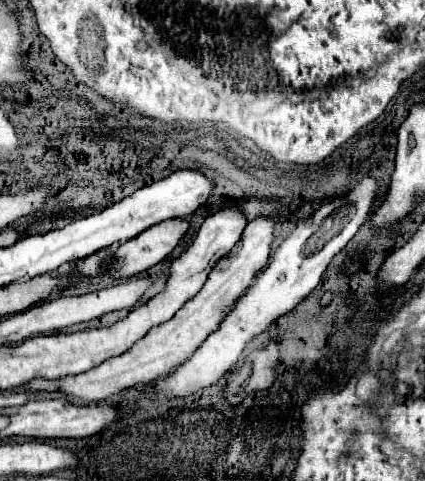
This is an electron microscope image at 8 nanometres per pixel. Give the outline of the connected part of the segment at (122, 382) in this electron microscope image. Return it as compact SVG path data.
M260 216L248 222L244 234L242 234L242 242L238 242L228 256L224 256L214 270L210 272L206 284L202 286L202 290L190 298L176 314L172 320L152 328L142 340L138 340L130 352L124 352L120 356L114 356L112 360L106 360L104 364L82 372L78 376L66 376L62 380L32 380L24 386L20 386L20 390L64 390L66 394L72 394L76 398L80 398L82 404L94 404L94 402L102 402L106 398L110 398L114 392L134 386L138 382L150 382L158 376L168 374L174 366L182 364L184 360L188 360L188 356L192 356L192 352L214 332L218 330L220 322L226 318L226 314L230 312L230 306L236 302L236 298L240 294L244 294L244 290L254 282L254 276L268 264L270 258L270 246L274 240L274 220L270 216Z

